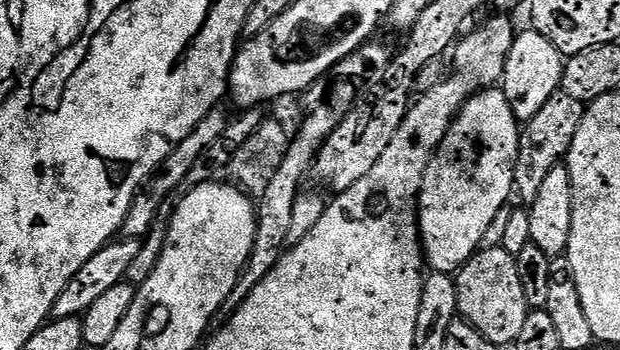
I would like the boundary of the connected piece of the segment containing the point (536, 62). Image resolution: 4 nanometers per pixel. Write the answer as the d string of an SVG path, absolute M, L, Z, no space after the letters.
M526 29L513 40L511 53L507 55L505 72L501 75L500 90L504 91L511 113L517 118L518 124L524 125L551 101L551 97L562 90L561 78L564 77L566 56L562 55L547 37L539 32Z

